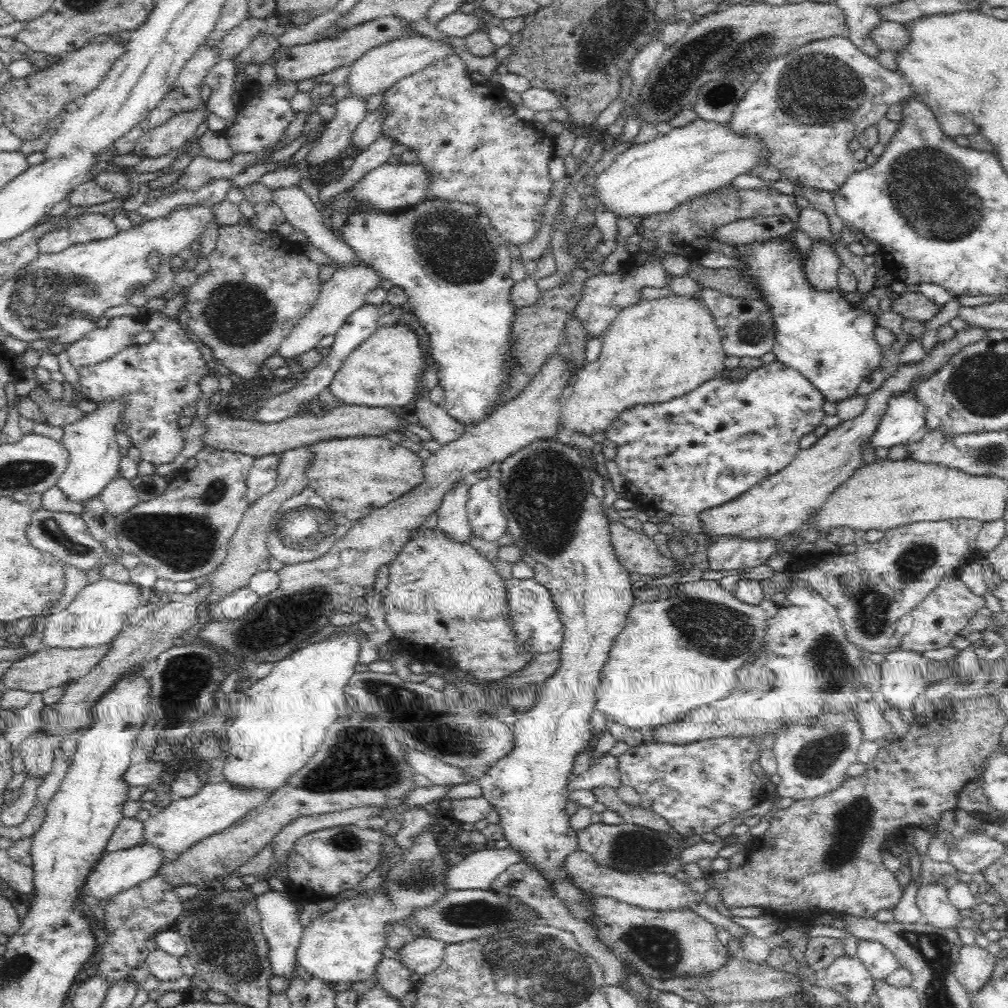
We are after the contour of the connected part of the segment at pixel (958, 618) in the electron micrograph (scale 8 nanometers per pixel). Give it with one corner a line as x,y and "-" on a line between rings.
946,578
913,611
902,616
894,638
900,640
902,649
920,654
944,648
960,636
958,632
968,626
968,620
980,608
984,608
984,598
972,594
960,580

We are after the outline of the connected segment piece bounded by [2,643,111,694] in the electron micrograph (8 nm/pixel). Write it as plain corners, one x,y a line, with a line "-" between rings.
111,643
90,648
48,648
24,657
8,668
4,678
5,690
24,690
30,693
44,693
53,687
68,688
88,675
110,652

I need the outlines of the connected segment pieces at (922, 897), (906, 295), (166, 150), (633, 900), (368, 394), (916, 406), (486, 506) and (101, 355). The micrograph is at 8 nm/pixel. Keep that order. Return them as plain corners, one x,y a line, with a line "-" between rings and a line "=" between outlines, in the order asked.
934,882
923,883
916,889
916,904
926,924
938,928
955,928
956,924
960,924
959,910
948,898
949,888
942,883
=
904,291
898,294
897,298
890,299
890,306
889,312
894,312
905,320
916,320
922,323
939,314
938,306
920,291
=
205,104
201,109
183,112
142,135
134,142
132,153
139,156
140,160
166,156
193,138
196,128
207,116
=
576,849
568,856
565,867
569,879
586,893
596,897
619,900
626,904
651,911
677,911
691,909
693,904
704,900
704,894
693,891
689,883
682,882
666,873
648,874
618,872
610,867
596,863
588,853
=
394,324
376,329
360,346
348,355
335,374
329,387
331,392
347,405
362,405
370,408
389,408
403,411
411,409
422,390
424,372
428,367
416,333
406,324
=
900,393
889,400
887,413
882,417
871,446
892,448
913,440
913,436
925,426
927,407
916,401
911,393
=
497,474
472,480
466,503
468,522
473,534
486,542
498,542
507,533
506,517
501,509
=
128,316
112,318
106,328
98,327
80,340
64,342
62,345
68,352
72,366
79,371
81,368
103,363
124,349
138,345
135,336
142,332
138,323

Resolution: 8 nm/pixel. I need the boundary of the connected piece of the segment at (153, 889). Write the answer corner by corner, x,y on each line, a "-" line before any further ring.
158,874
146,882
111,896
106,901
105,923
109,934
102,946
99,974
112,983
122,978
134,978
142,984
150,974
145,963
149,955
146,942
152,935
170,927
181,916
183,900
176,894
175,888

